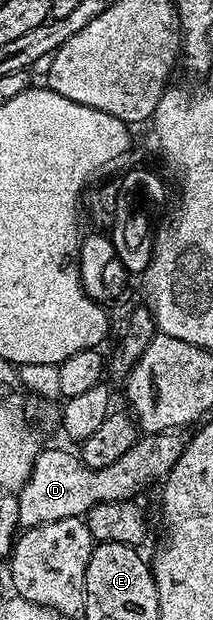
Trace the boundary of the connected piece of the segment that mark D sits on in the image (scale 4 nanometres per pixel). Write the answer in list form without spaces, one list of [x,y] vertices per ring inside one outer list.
[[[178,431],[168,433],[151,433],[139,436],[138,441],[131,449],[124,451],[112,467],[100,467],[99,469],[89,469],[84,462],[73,452],[66,449],[46,449],[43,448],[34,460],[32,475],[24,483],[22,489],[17,490],[18,498],[18,524],[22,529],[40,527],[44,523],[52,523],[56,519],[68,519],[69,517],[85,518],[86,512],[96,503],[112,503],[113,501],[128,501],[137,498],[141,489],[146,489],[150,484],[161,482],[172,471],[176,459],[180,459],[184,448],[183,434]]]

